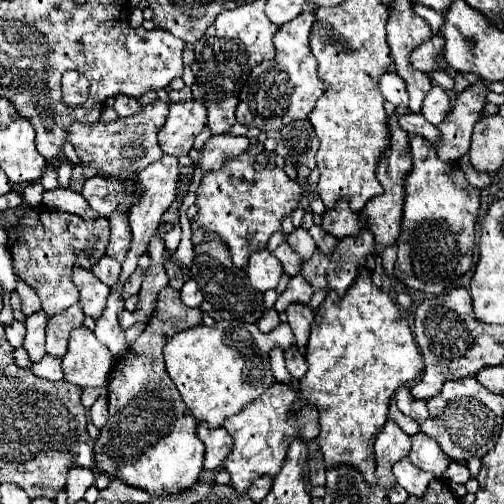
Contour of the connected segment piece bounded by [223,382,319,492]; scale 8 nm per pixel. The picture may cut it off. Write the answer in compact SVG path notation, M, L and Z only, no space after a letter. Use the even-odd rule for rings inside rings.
M275 382L263 396L247 404L239 414L233 414L225 420L227 432L231 432L235 446L233 452L225 458L223 468L231 474L231 486L237 492L247 492L247 488L259 476L275 476L285 460L285 452L295 438L311 440L319 434L317 424L317 408L305 404L299 412L293 412L293 404L299 400L299 394L293 386Z

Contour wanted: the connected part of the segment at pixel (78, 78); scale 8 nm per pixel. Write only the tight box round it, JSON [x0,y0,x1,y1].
[63,72,89,106]

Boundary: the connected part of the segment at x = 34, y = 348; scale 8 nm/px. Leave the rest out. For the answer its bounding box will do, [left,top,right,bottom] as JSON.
[23,310,47,362]

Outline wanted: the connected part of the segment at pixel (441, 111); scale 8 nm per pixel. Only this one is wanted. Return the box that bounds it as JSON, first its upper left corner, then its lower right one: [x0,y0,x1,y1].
[421,86,451,124]

